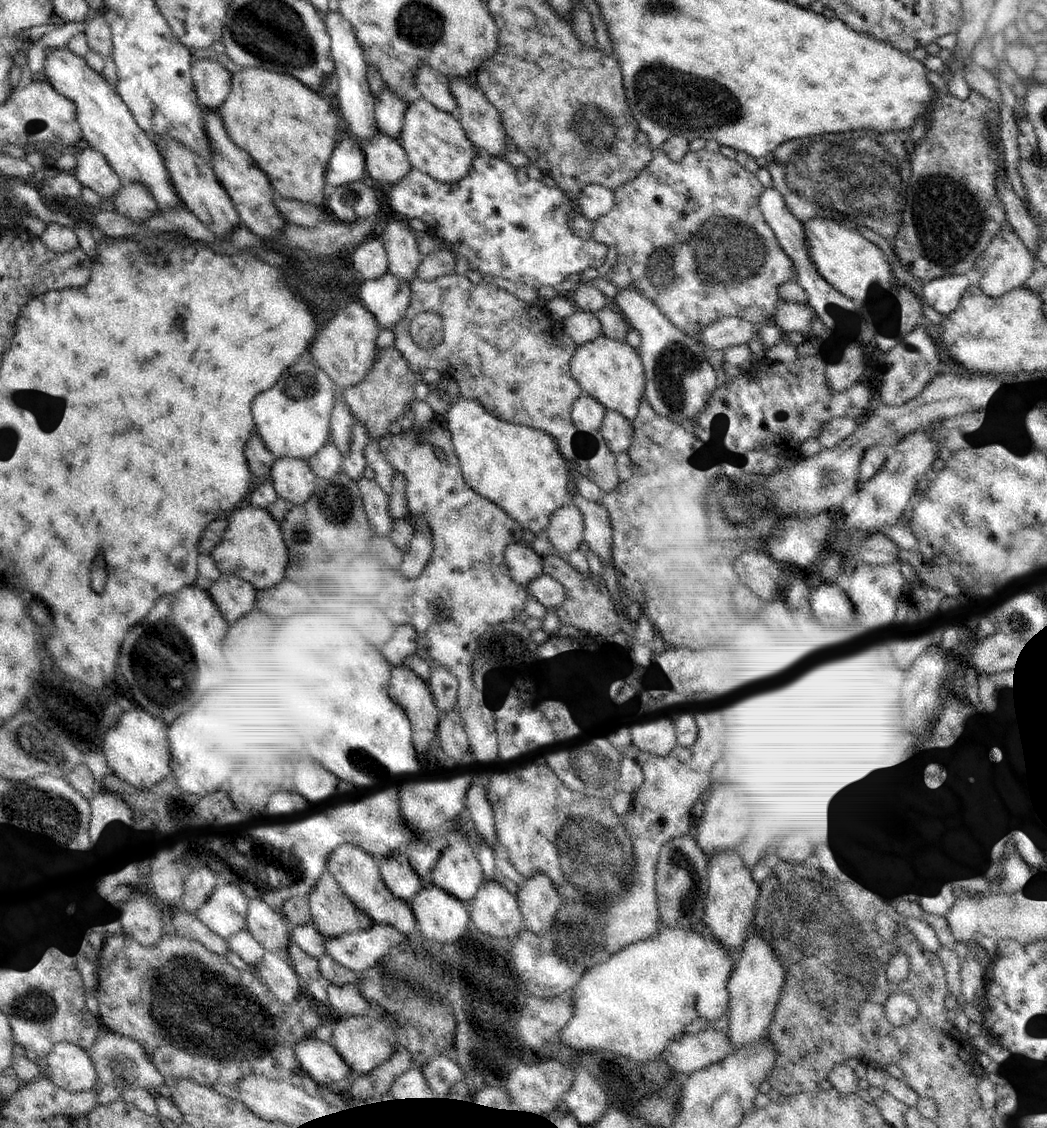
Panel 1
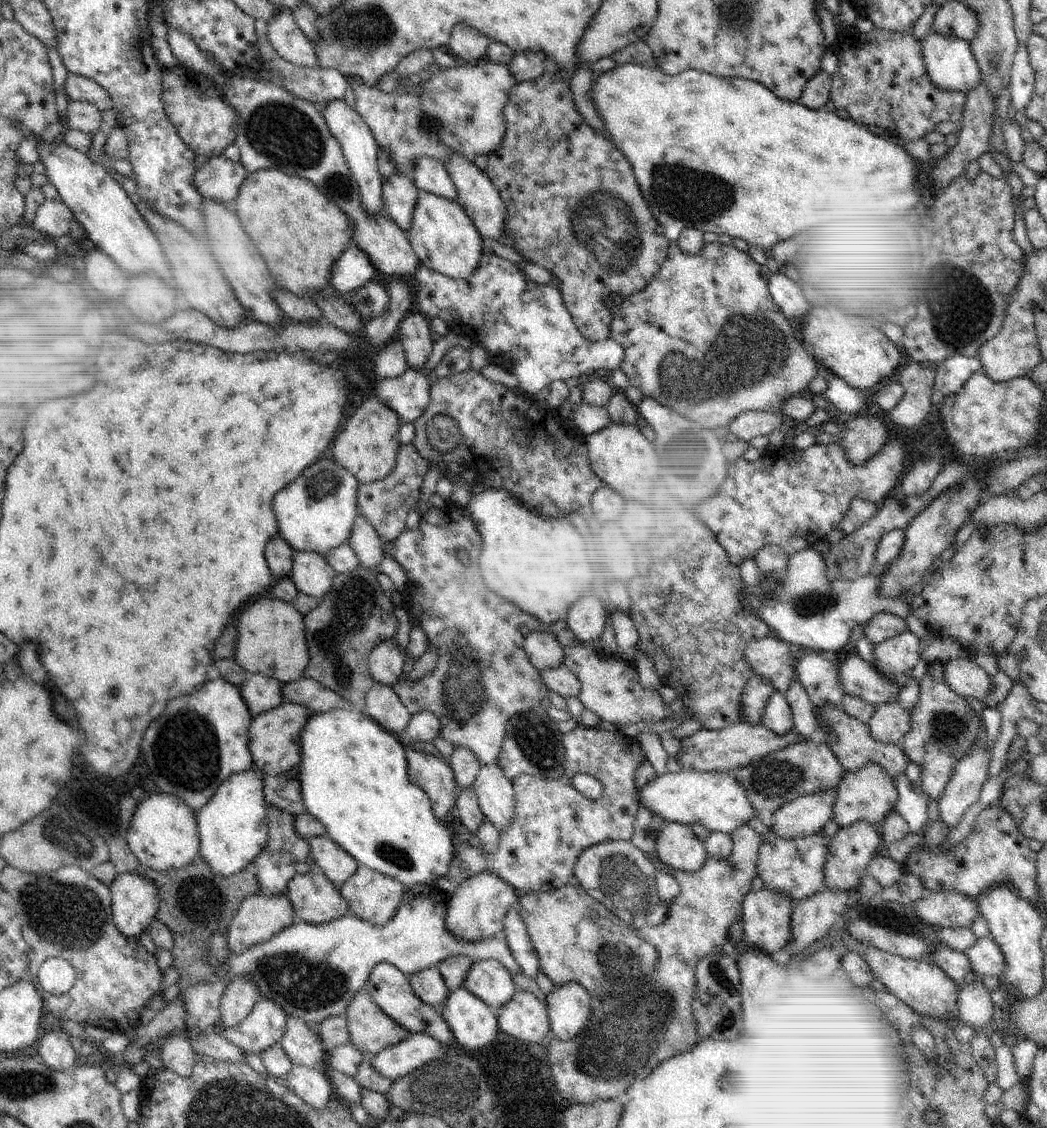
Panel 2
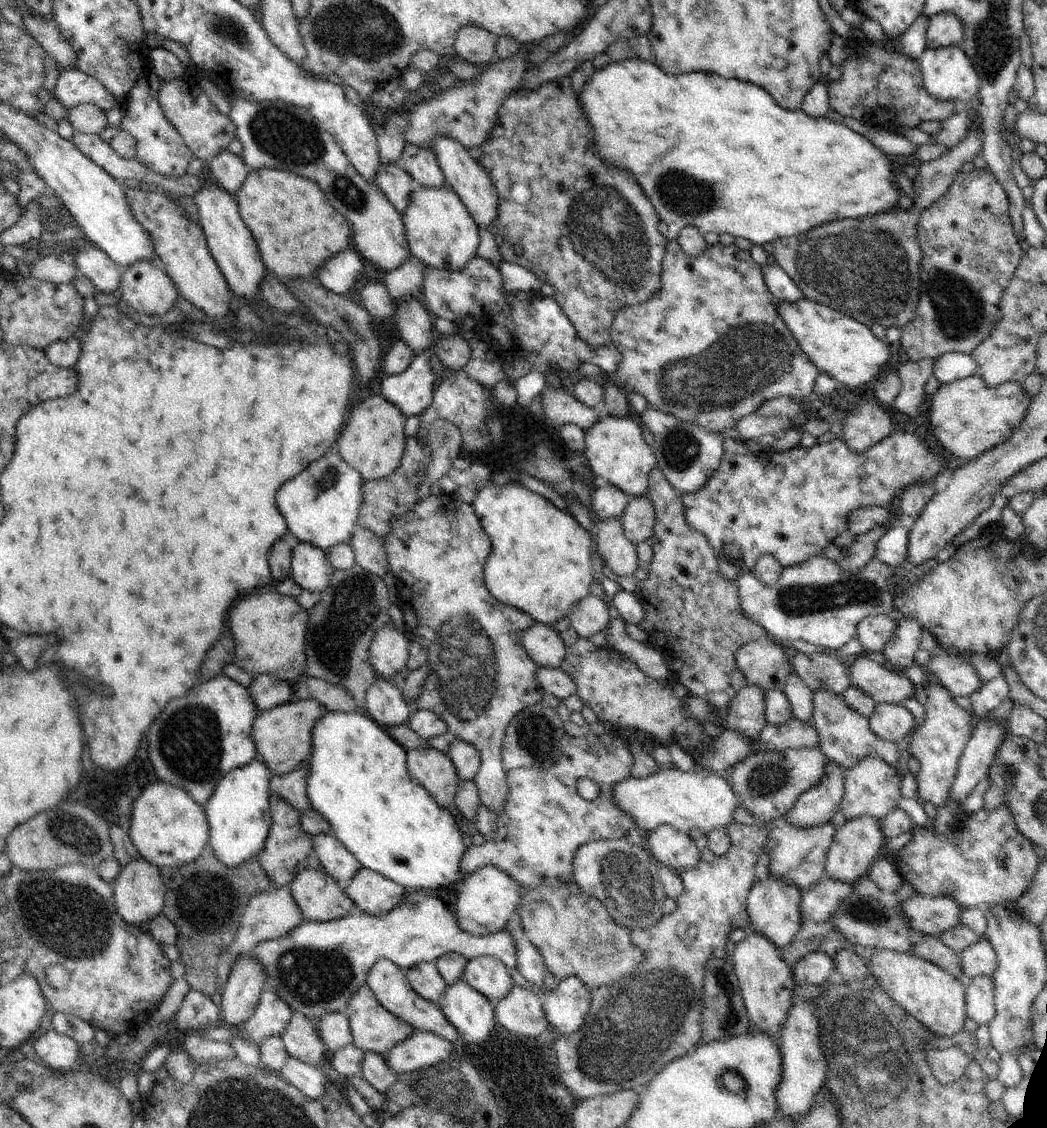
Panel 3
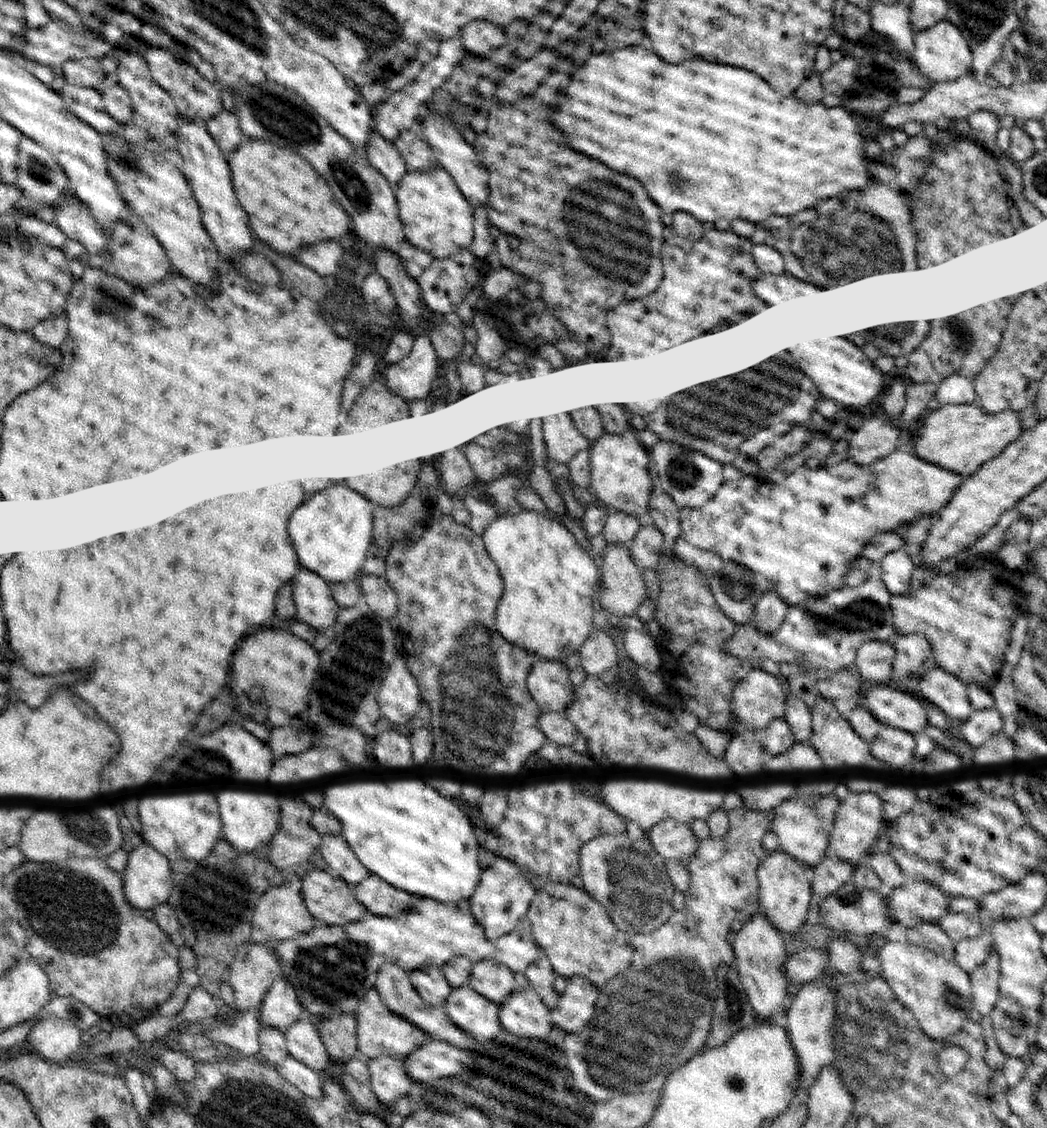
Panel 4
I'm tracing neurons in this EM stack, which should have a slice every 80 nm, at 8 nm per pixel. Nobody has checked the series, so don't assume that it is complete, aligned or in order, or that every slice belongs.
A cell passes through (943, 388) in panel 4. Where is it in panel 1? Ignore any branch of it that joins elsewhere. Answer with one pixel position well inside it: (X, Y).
(944, 294)

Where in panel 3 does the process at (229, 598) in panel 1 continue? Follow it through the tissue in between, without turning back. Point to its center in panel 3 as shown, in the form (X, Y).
(270, 692)

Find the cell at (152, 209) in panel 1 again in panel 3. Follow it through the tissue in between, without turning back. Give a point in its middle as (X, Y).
(146, 288)

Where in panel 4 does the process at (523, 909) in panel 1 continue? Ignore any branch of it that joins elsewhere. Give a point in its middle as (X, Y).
(576, 1007)

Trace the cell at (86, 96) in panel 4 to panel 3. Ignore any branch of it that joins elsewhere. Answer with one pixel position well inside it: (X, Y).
(93, 146)

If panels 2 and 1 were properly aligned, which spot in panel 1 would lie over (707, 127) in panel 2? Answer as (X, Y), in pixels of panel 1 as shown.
(696, 32)

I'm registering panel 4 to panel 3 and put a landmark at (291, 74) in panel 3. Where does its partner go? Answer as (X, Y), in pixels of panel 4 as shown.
(284, 51)

